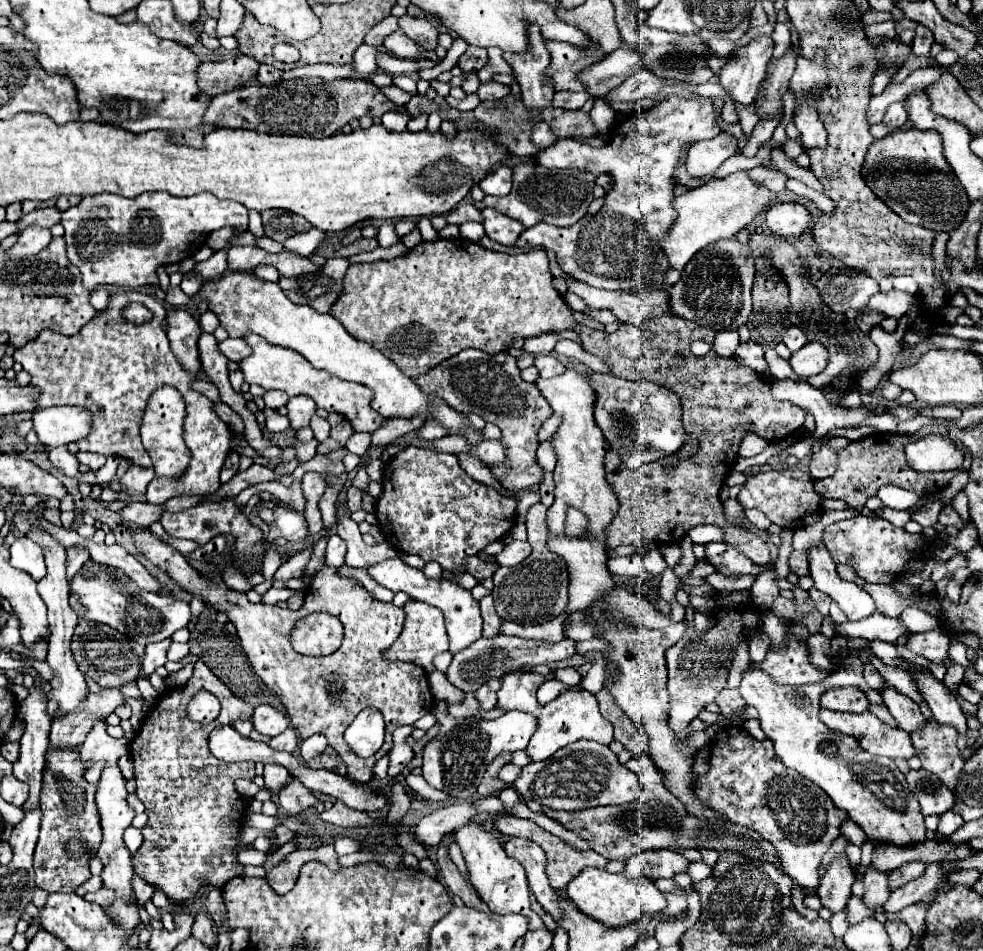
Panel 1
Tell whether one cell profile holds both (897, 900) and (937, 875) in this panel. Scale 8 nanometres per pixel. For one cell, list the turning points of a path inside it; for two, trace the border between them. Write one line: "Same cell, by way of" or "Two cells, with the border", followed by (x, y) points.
Same cell, by way of (910, 897)

